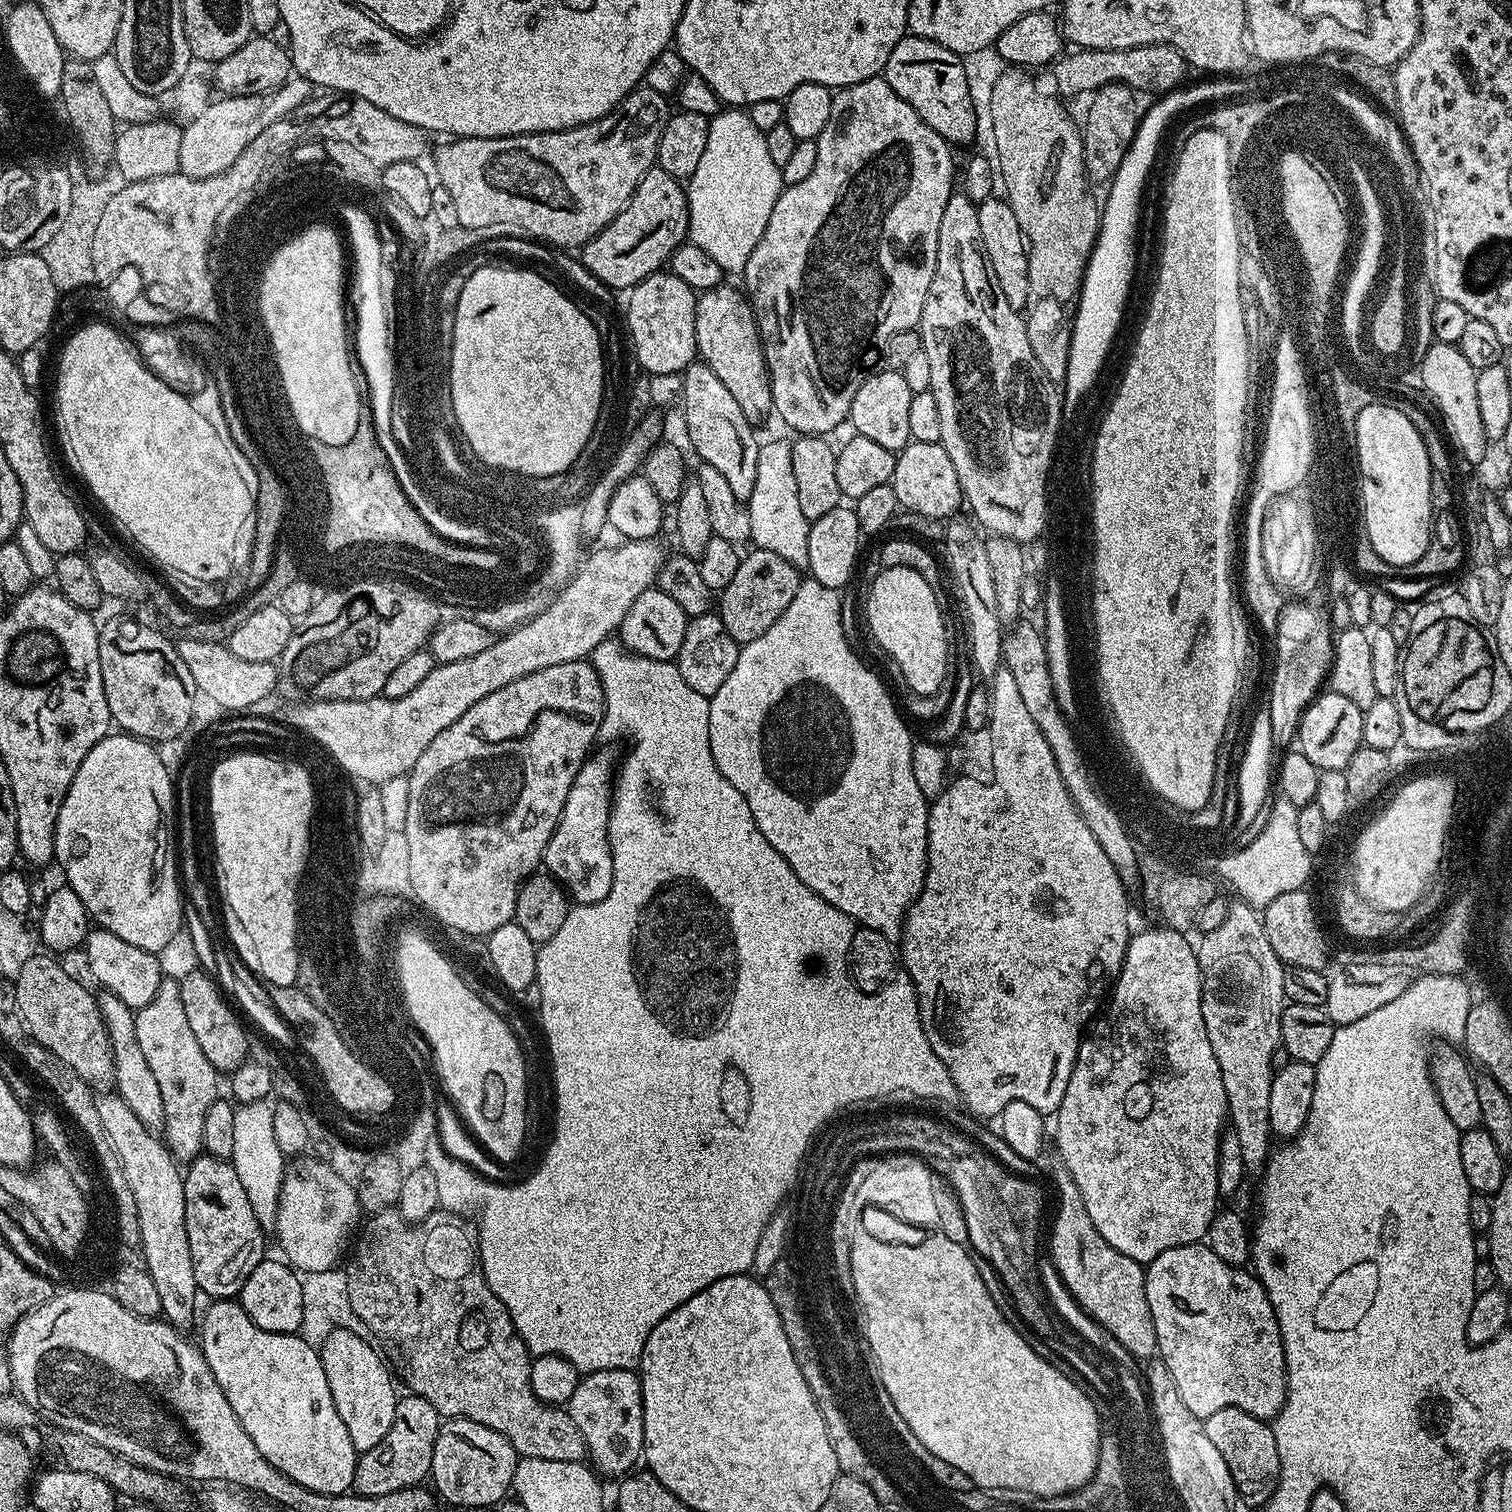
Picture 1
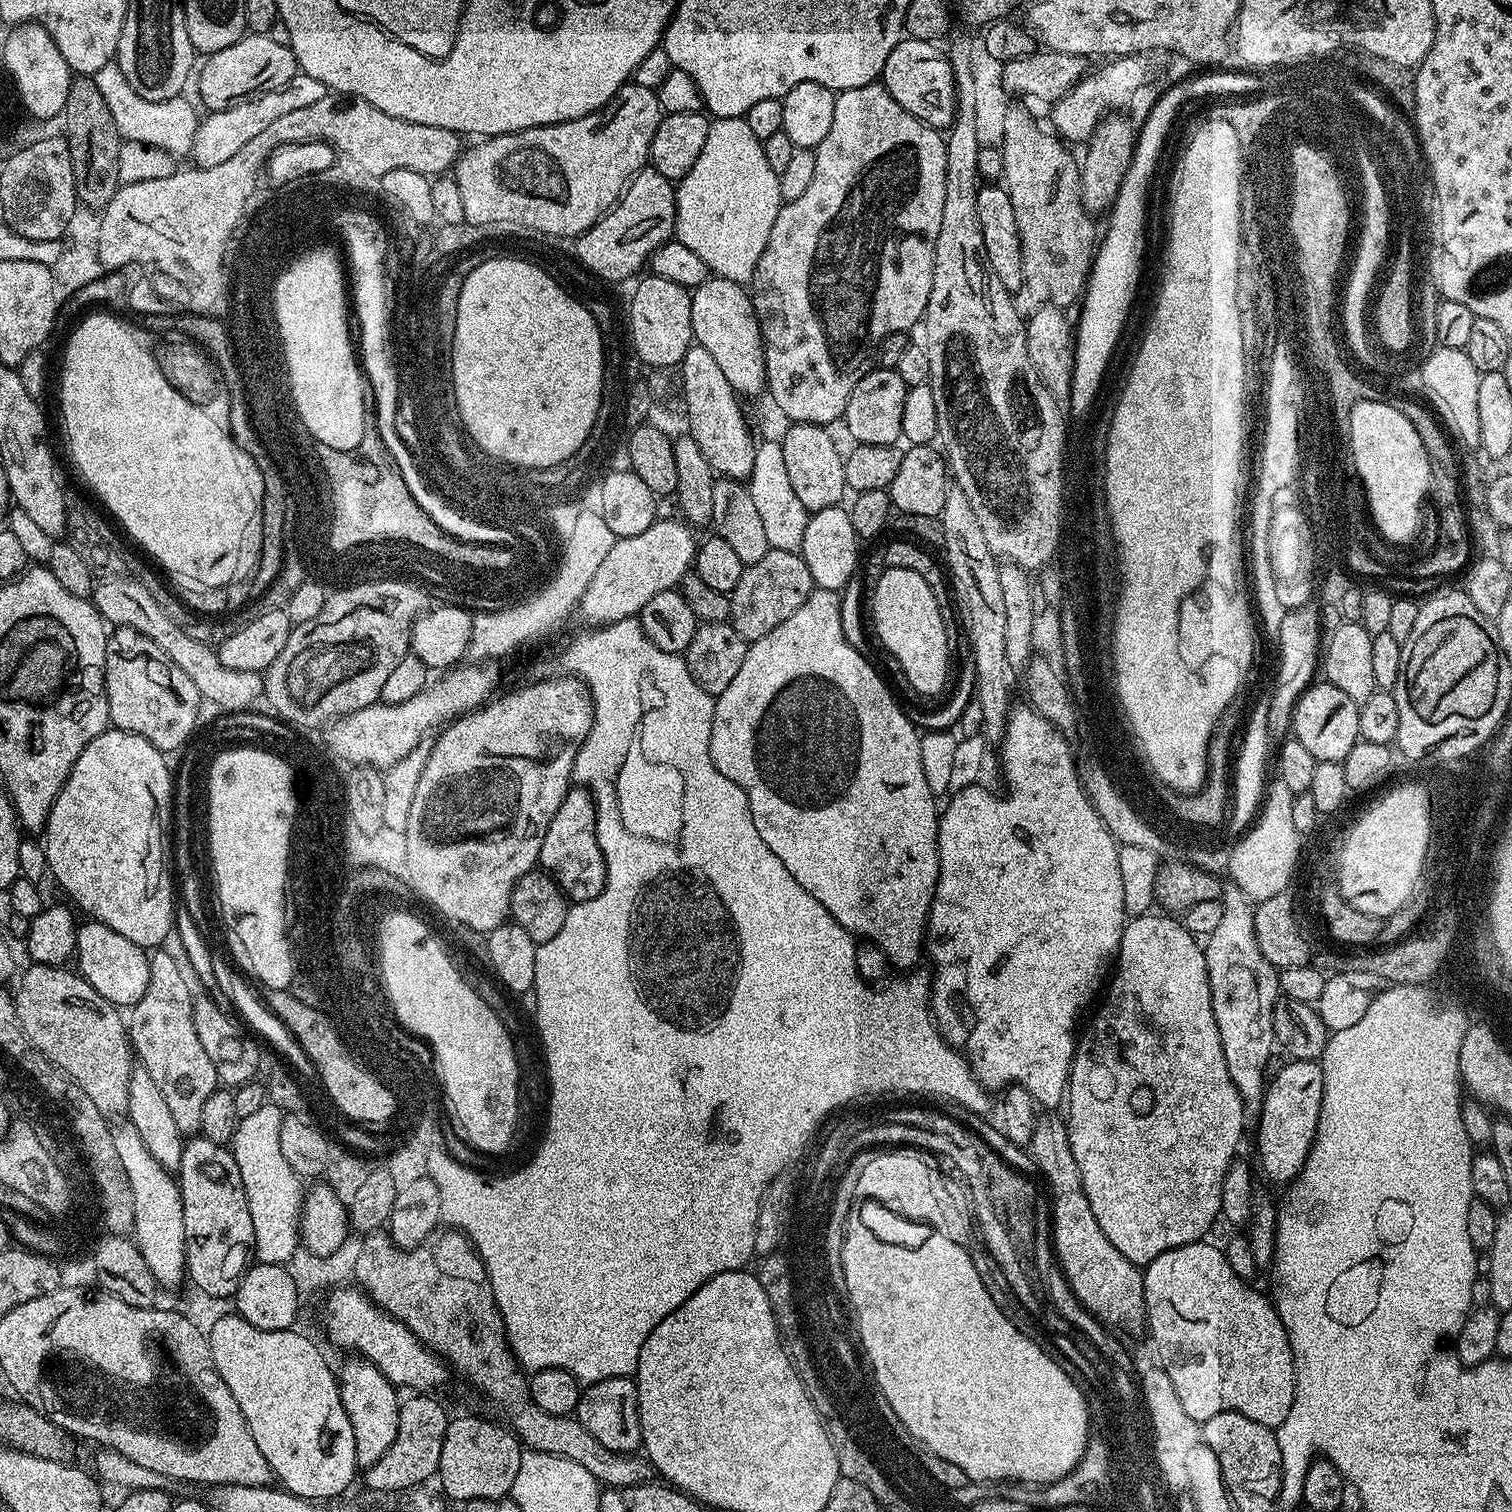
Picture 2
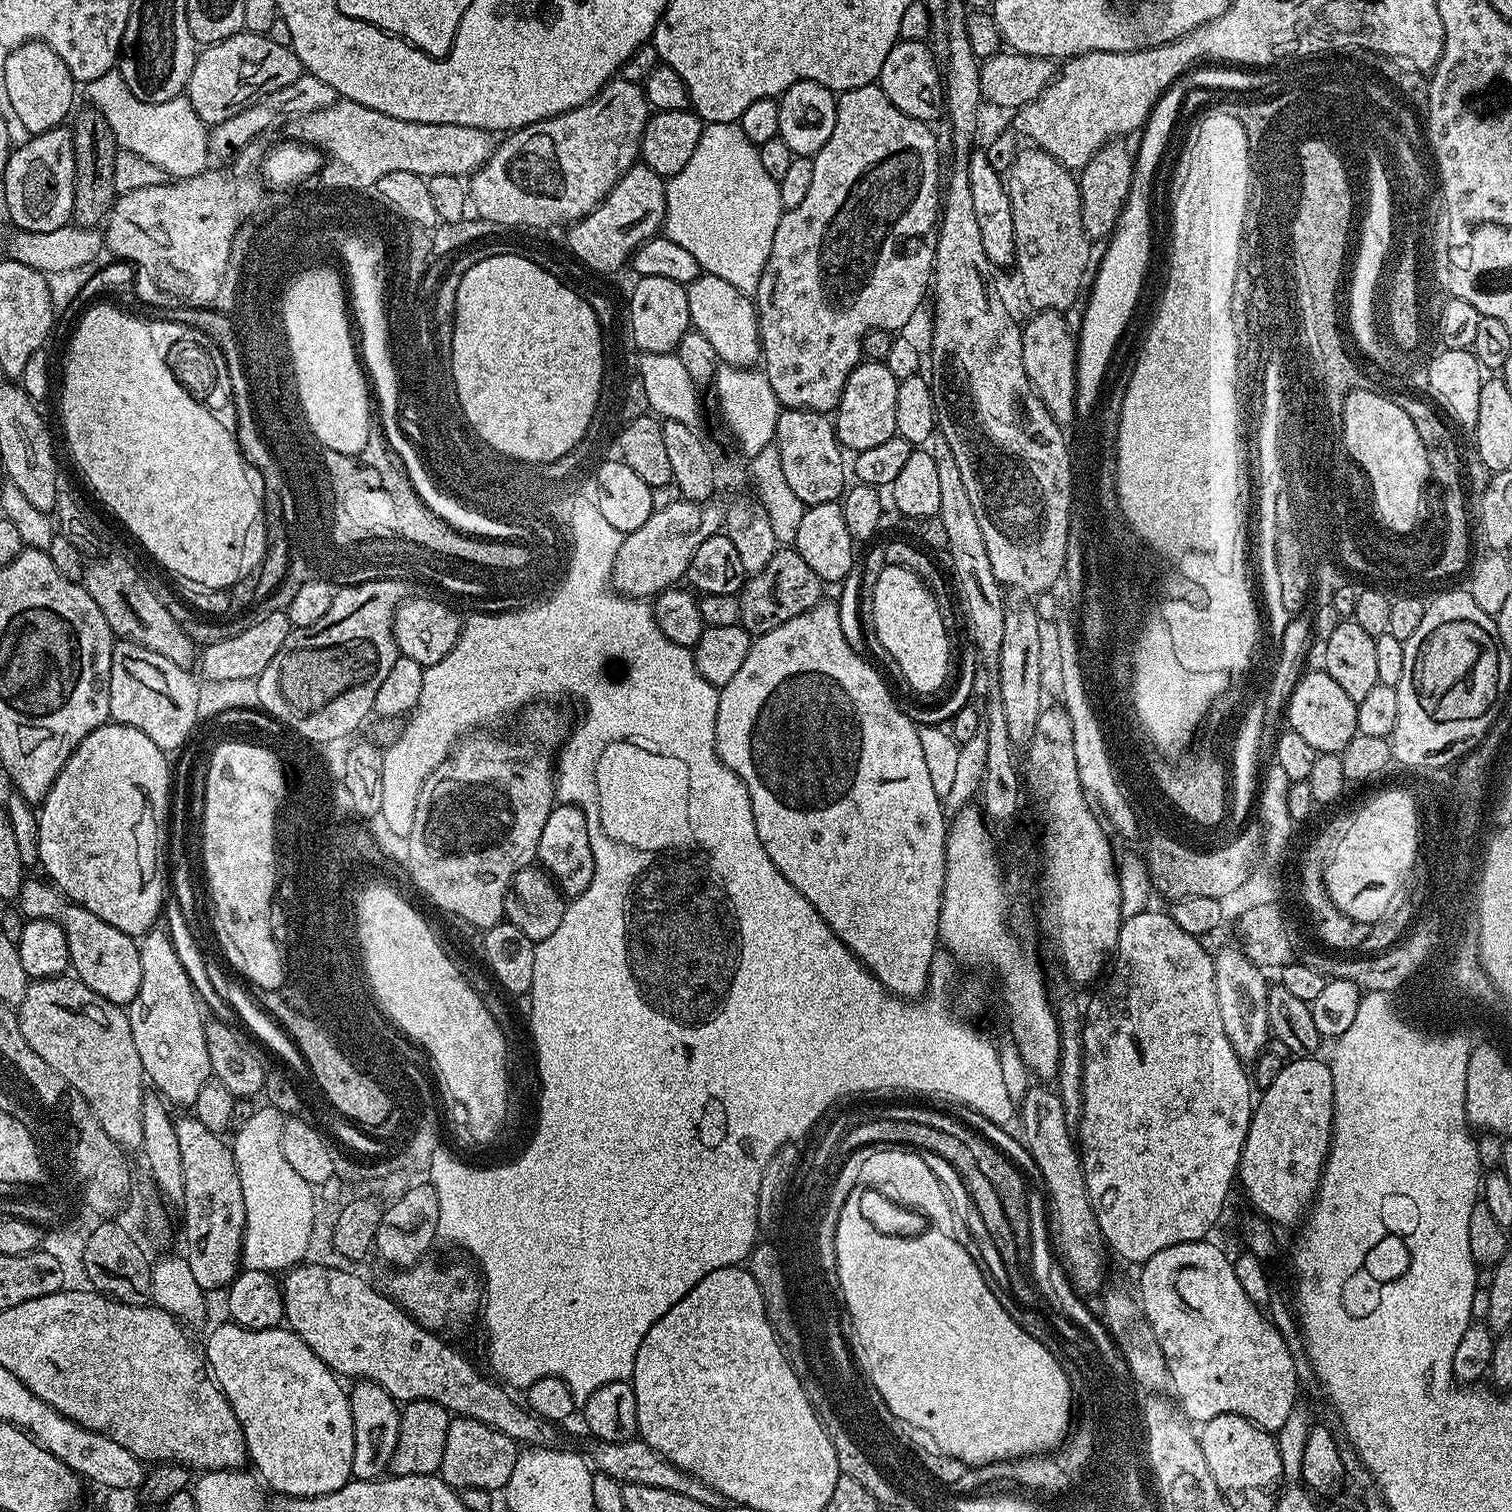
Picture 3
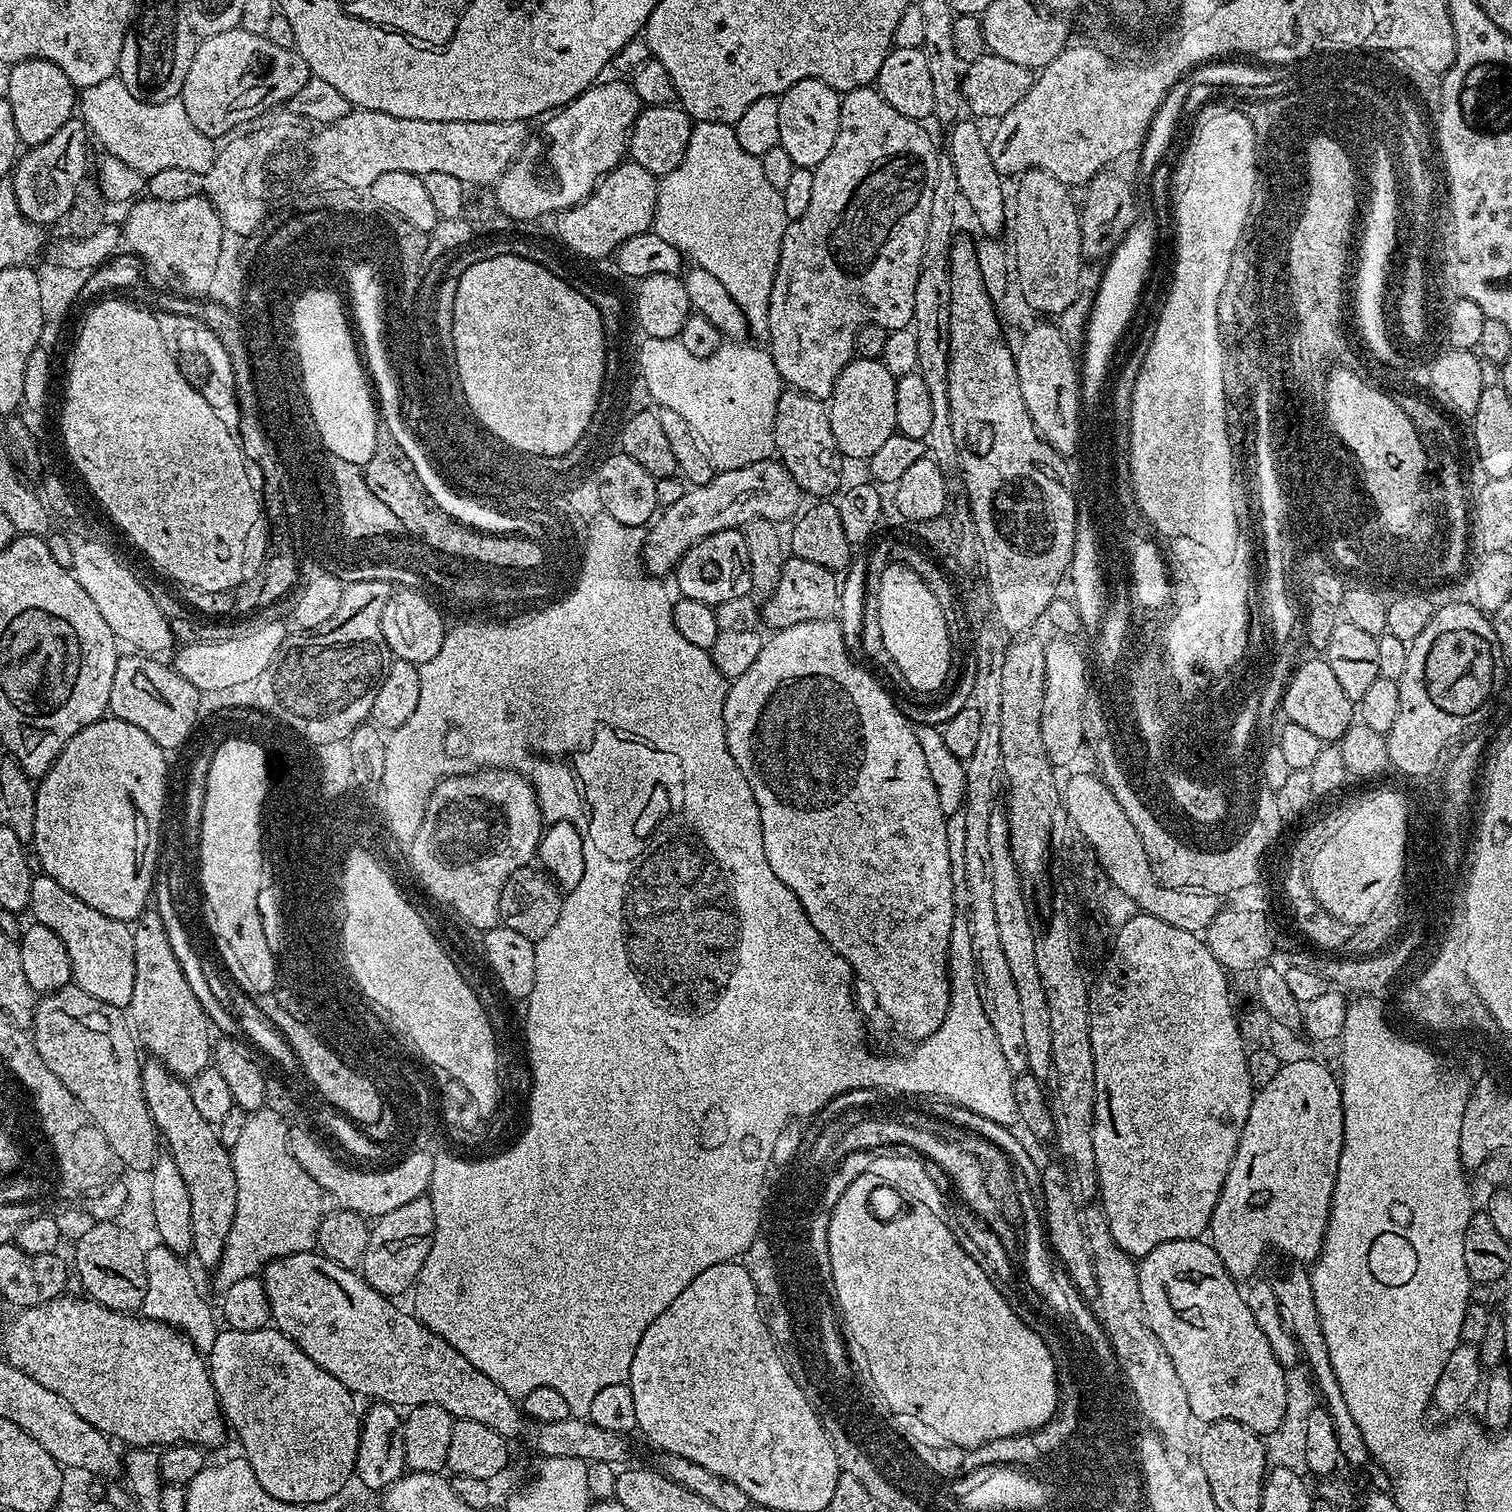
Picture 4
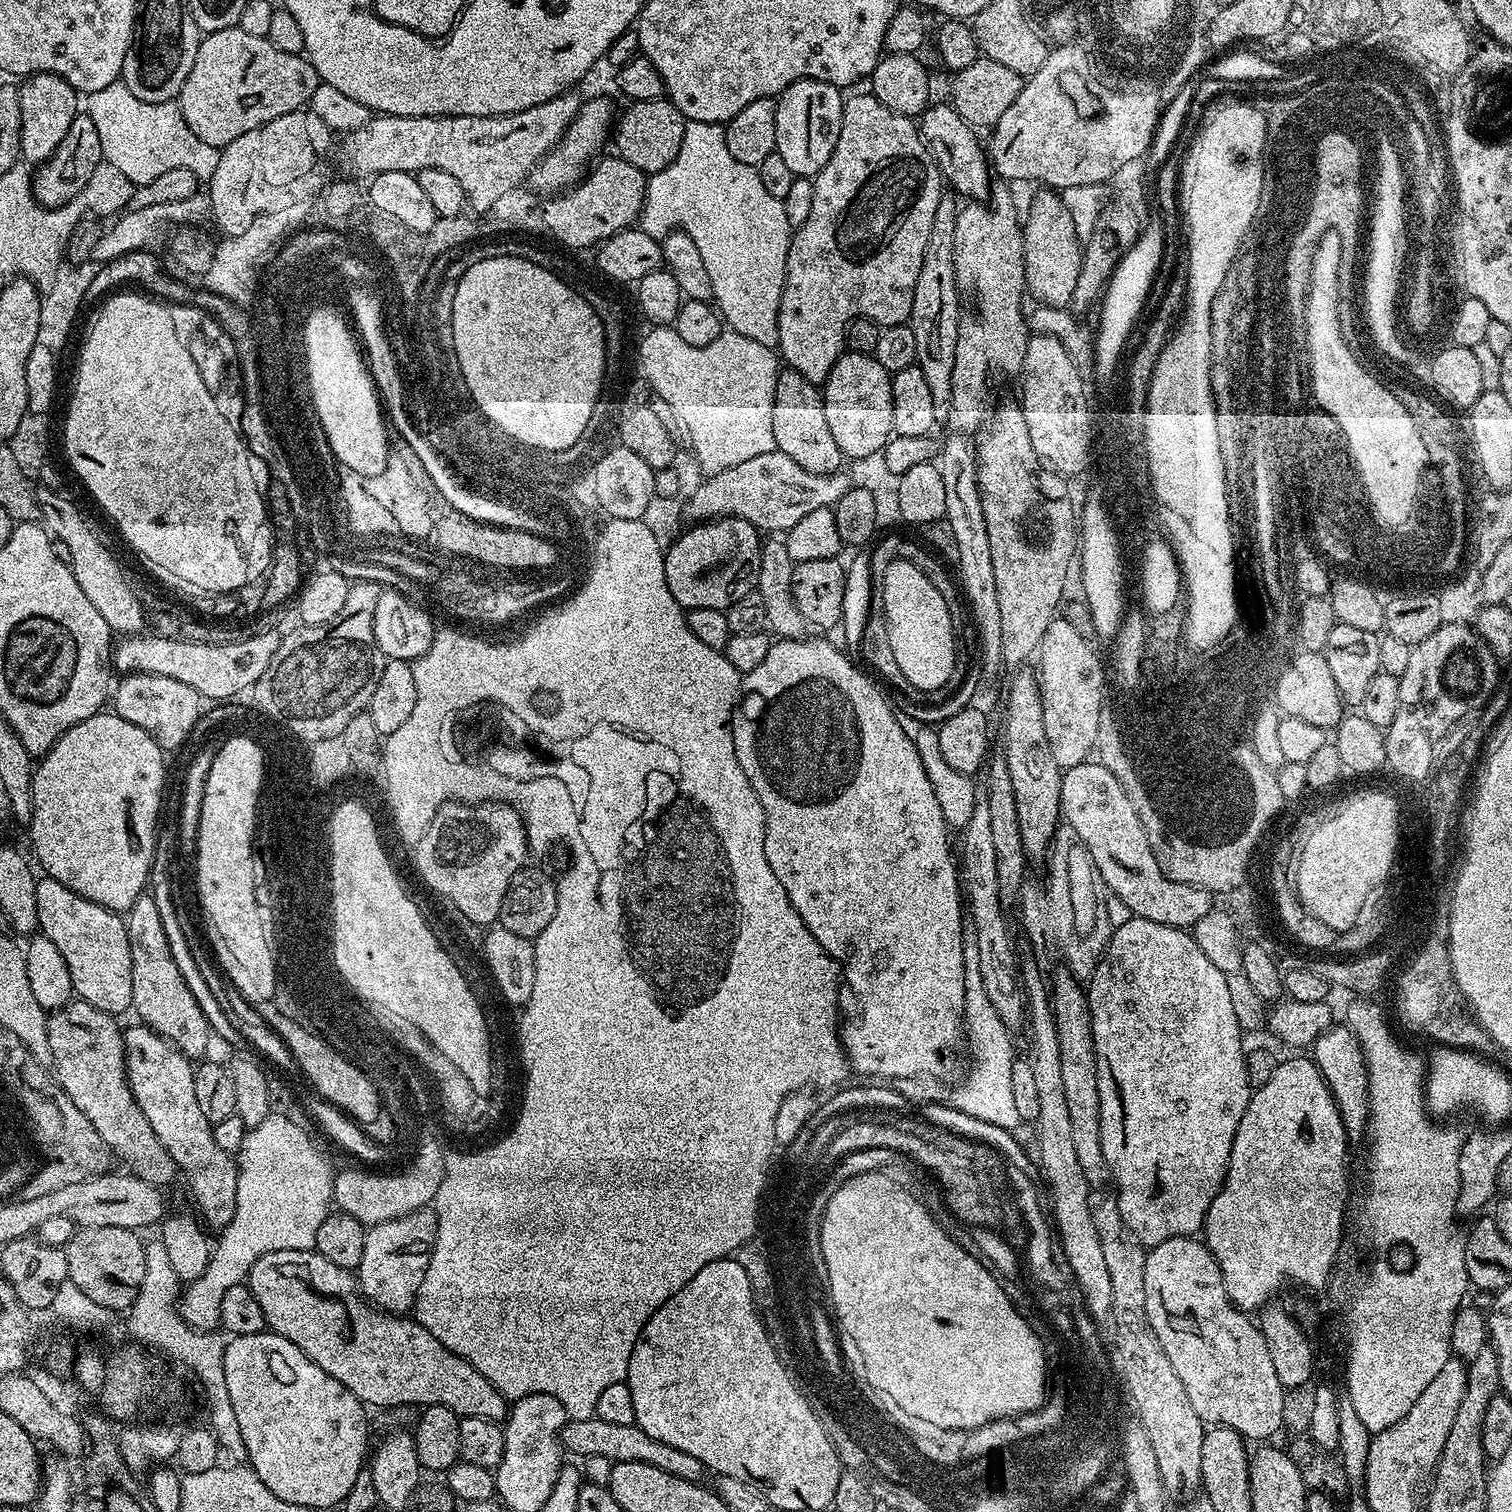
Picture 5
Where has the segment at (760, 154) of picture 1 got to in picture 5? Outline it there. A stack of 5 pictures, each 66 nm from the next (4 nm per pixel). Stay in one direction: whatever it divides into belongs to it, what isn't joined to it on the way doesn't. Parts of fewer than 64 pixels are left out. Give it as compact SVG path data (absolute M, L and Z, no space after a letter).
M693 120L685 123L684 133L682 134L682 150L678 150L678 158L674 158L674 162L670 162L670 166L666 166L666 170L658 170L647 177L644 186L644 209L640 211L638 227L646 234L650 234L650 238L659 241L677 230L690 234L690 238L694 238L694 246L698 246L698 254L702 254L702 266L706 266L706 274L710 274L712 300L725 325L727 325L731 331L750 338L750 342L758 342L760 345L770 349L776 348L776 343L778 342L778 310L782 302L782 290L784 289L784 279L786 278L788 247L792 241L792 233L794 230L788 225L783 200L773 198L773 196L762 187L762 178L760 177L759 171L751 164L738 162L738 158L734 158L734 154L730 154L730 150L726 147L726 134L724 133L723 124L694 122Z

